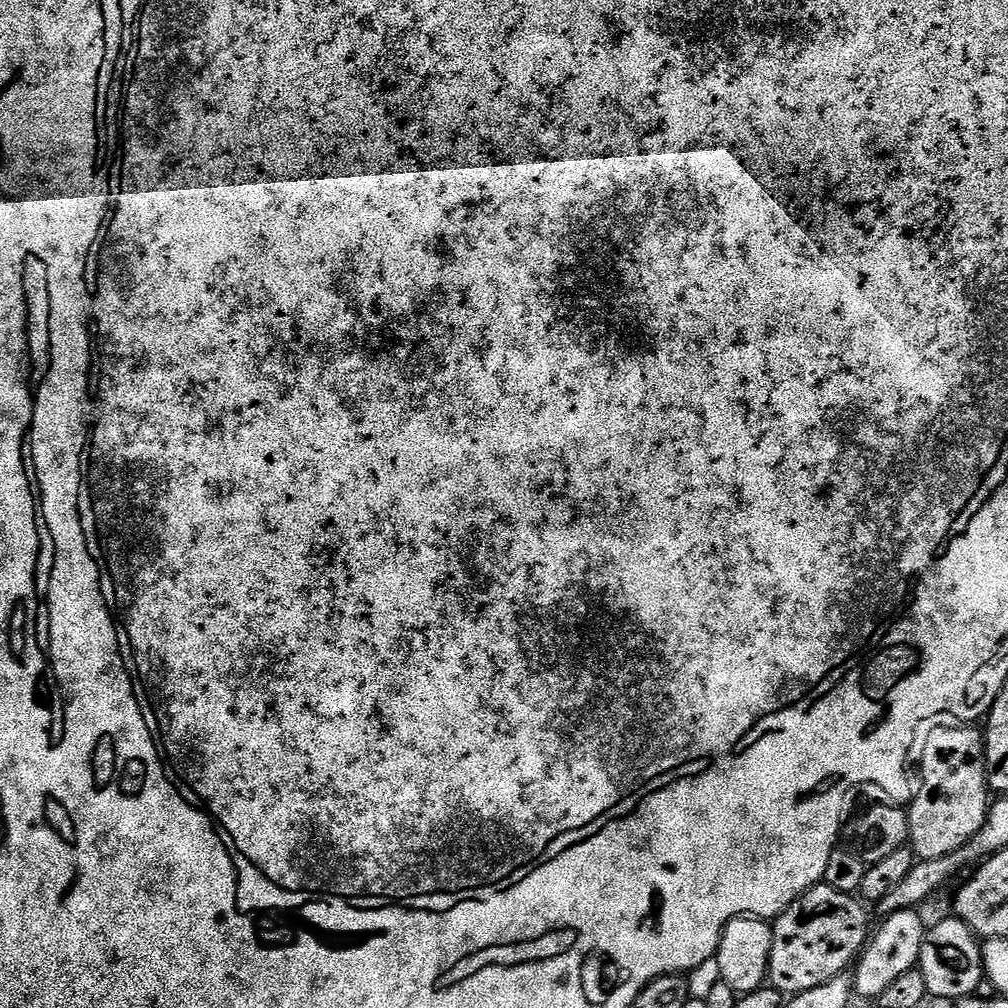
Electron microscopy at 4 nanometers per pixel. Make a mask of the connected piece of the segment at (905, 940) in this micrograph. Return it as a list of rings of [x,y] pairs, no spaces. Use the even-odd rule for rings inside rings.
[[[903,908],[885,916],[879,922],[880,929],[871,933],[870,939],[863,952],[854,964],[854,992],[857,997],[865,996],[872,1002],[879,1001],[880,995],[891,986],[906,970],[917,967],[920,962],[920,951],[924,941],[926,923],[920,917],[919,911]]]

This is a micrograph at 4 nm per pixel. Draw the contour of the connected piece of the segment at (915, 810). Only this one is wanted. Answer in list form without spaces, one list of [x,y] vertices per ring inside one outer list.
[[[976,726],[936,728],[920,752],[920,789],[907,805],[910,847],[920,860],[946,858],[966,846],[984,824],[990,807],[984,732]]]

